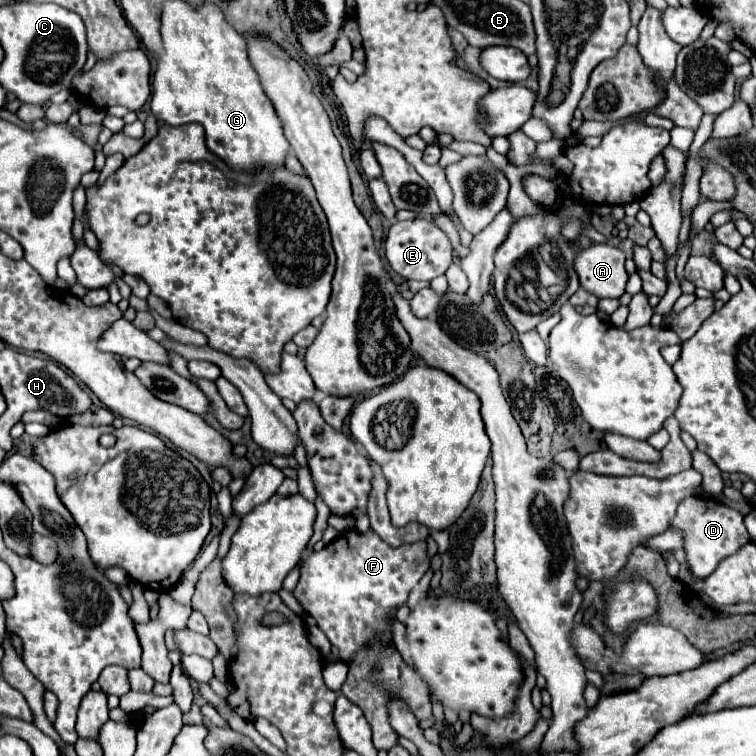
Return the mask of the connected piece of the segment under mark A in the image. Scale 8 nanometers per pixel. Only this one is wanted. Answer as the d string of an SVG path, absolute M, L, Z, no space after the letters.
M591 244L587 250L577 252L575 270L581 286L597 298L619 298L625 292L625 284L629 278L625 272L625 254L611 244Z

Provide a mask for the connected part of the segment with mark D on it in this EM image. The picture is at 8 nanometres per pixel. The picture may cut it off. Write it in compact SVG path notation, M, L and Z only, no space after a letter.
M685 498L685 500L681 500L671 528L681 528L685 532L685 546L683 548L687 552L687 564L689 564L691 572L699 579L708 577L715 571L721 560L737 553L745 546L745 542L751 542L751 538L747 536L747 528L743 524L743 516L737 510L727 508L725 504L717 502L715 498Z

